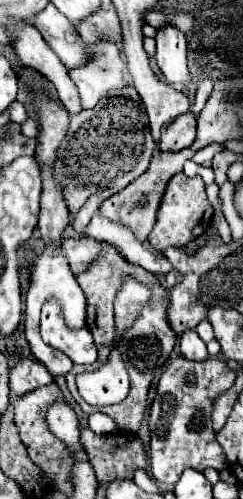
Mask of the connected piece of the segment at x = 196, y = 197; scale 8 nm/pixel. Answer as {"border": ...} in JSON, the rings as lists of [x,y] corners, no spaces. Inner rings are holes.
{"border":[[[176,173],[168,181],[168,187],[166,187],[166,191],[162,195],[162,201],[160,201],[160,207],[156,217],[156,225],[150,231],[148,241],[150,241],[150,245],[156,251],[162,251],[166,247],[184,247],[188,241],[192,241],[194,237],[202,235],[210,227],[212,215],[214,215],[214,209],[208,203],[202,177],[200,175],[186,177],[184,173]],[[198,209],[202,209],[202,211],[198,211]]]}

